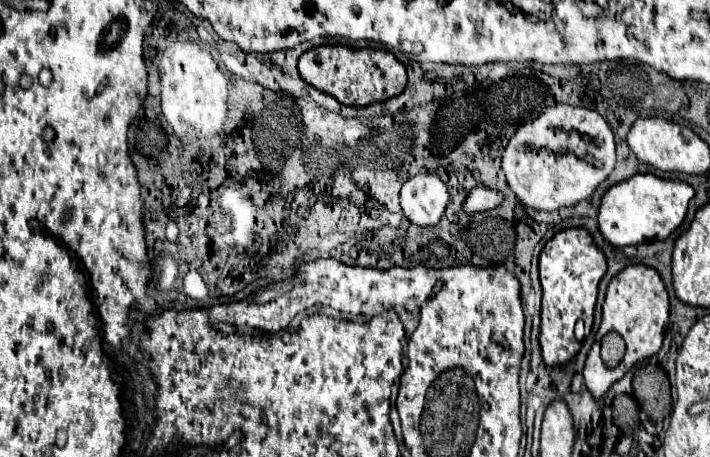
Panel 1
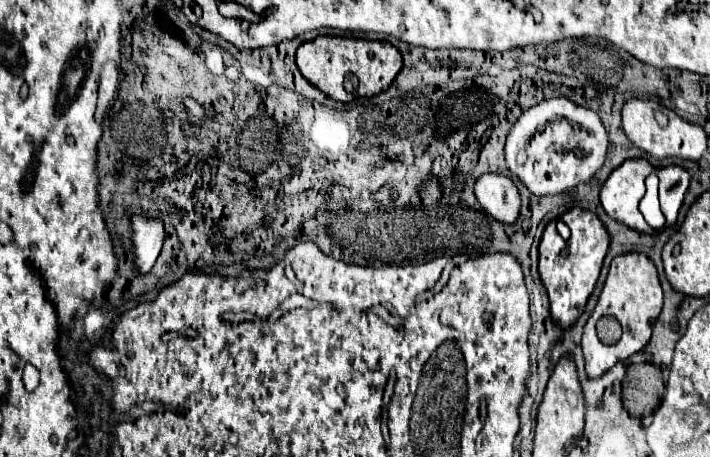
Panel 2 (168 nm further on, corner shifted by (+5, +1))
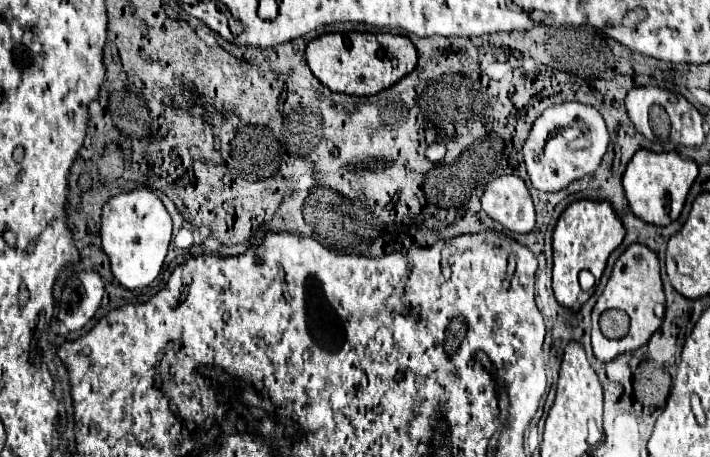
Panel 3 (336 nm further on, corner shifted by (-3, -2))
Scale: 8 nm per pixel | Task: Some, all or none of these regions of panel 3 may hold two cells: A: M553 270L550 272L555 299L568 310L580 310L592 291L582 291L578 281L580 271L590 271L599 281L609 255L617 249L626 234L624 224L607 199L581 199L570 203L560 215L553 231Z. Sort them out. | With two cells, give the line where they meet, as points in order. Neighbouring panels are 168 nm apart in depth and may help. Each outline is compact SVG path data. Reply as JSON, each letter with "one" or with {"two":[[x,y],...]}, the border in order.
{"A":"one"}

